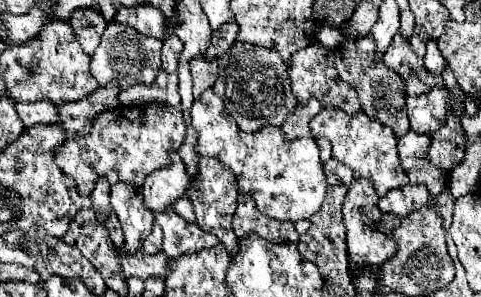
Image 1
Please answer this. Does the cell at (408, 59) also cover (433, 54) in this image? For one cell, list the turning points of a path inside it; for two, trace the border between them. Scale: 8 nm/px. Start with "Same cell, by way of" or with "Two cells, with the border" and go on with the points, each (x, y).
Two cells, with the border (423, 55), (427, 71), (430, 71), (433, 75), (442, 75)

